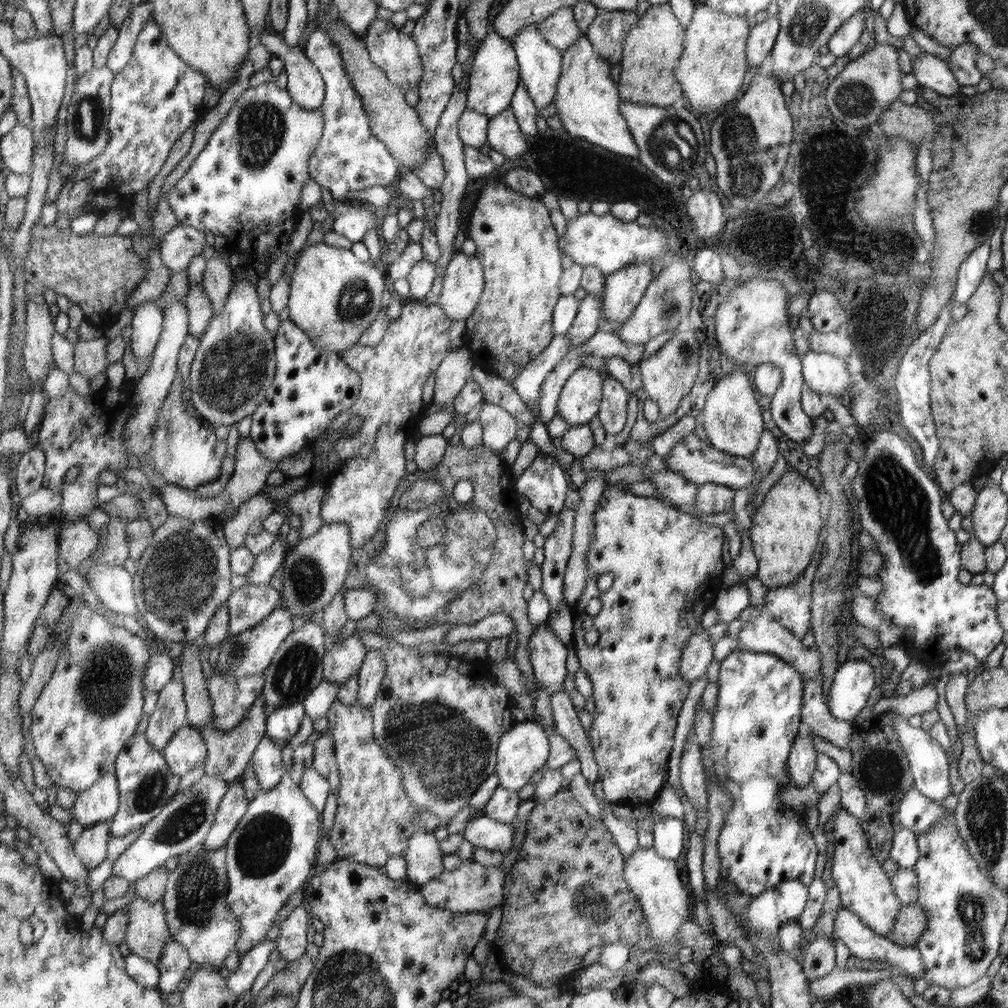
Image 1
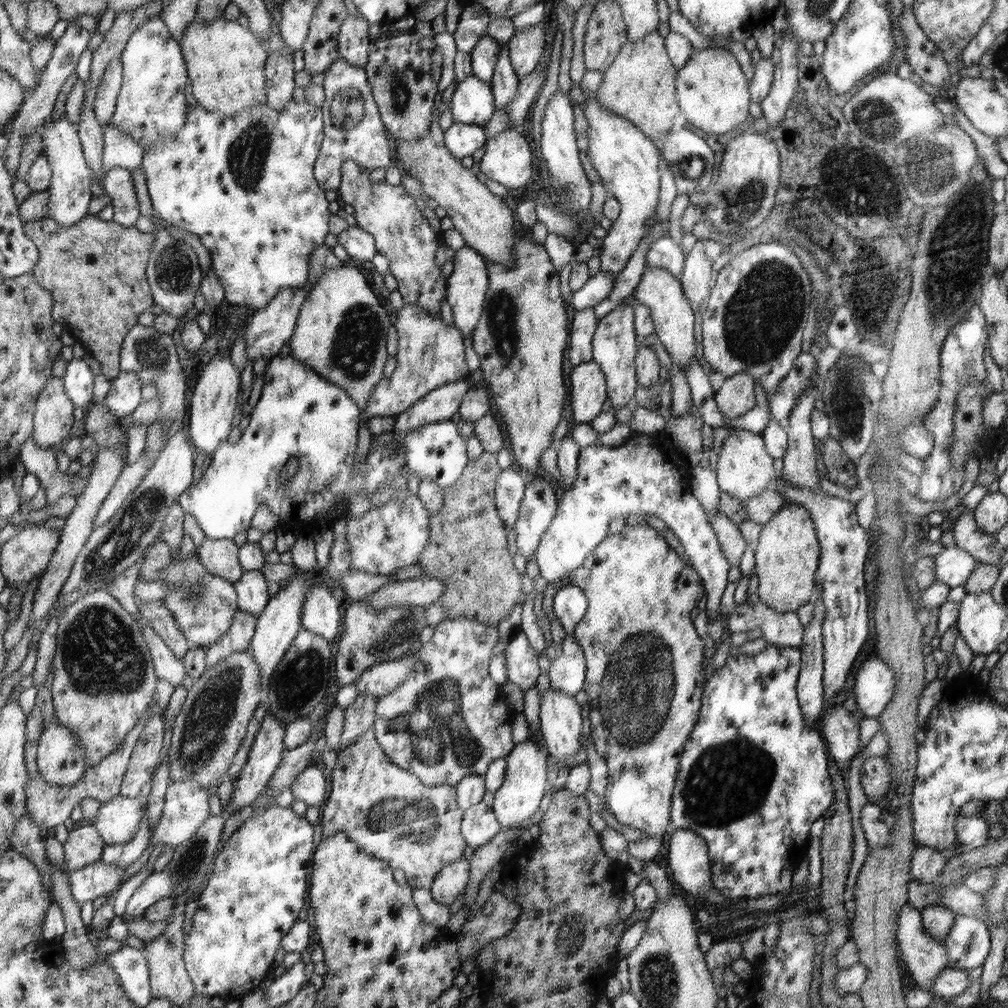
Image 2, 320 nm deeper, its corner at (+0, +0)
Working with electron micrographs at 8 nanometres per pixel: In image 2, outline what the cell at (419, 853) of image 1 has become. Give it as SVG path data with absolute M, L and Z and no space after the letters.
M464 857L445 866L437 874L430 888L432 898L440 905L450 906L460 898L460 894L467 888L468 881L469 862Z

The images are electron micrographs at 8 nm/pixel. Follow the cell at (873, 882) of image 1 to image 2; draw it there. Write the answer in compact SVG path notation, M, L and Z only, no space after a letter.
M904 906L899 917L899 930L897 930L900 954L912 974L914 982L922 991L931 992L937 976L949 967L948 952L944 948L943 941L934 938L924 926L922 910L912 906Z

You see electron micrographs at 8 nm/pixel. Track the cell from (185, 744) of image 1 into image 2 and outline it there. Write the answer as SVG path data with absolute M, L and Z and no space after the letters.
M188 780L170 782L164 798L162 816L154 831L154 842L162 842L173 849L187 840L191 840L197 831L204 826L204 821L210 817L209 795L199 784Z

